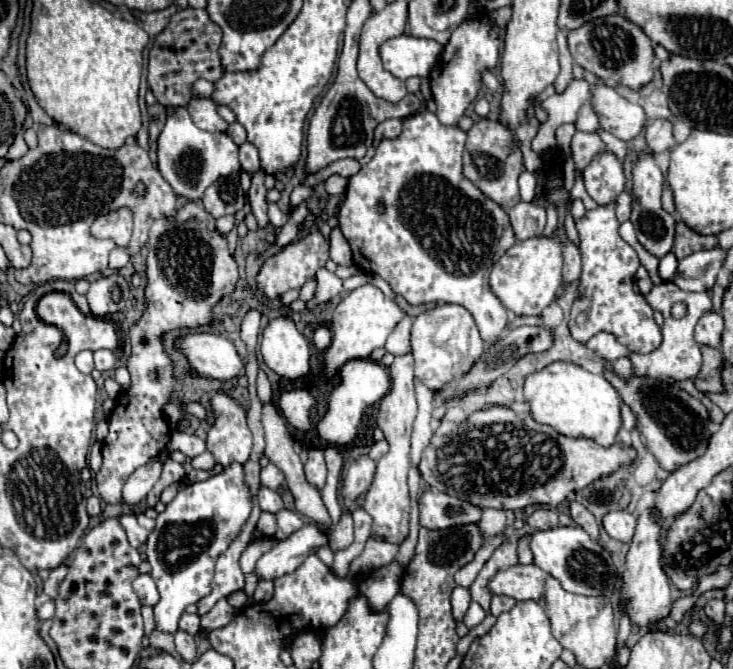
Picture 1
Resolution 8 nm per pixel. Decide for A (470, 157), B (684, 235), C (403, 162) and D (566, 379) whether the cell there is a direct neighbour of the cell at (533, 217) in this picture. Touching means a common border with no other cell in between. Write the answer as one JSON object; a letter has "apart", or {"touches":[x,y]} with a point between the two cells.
{"A":{"touches":[514,205]},"B":"apart","C":{"touches":[509,218]},"D":"apart"}

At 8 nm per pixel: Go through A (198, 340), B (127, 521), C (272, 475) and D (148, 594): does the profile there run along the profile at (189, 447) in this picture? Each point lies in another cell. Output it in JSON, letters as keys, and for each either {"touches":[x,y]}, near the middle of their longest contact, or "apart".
{"A":"apart","B":"apart","C":"apart","D":"apart"}

